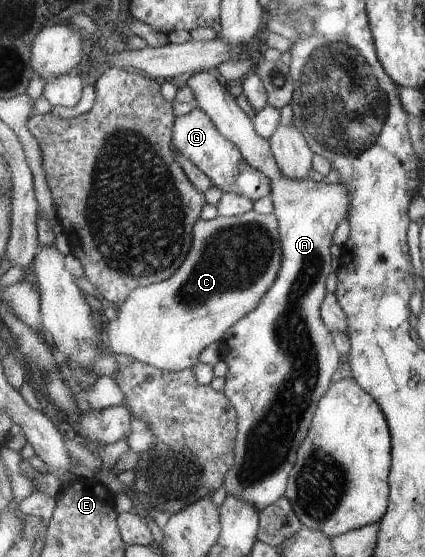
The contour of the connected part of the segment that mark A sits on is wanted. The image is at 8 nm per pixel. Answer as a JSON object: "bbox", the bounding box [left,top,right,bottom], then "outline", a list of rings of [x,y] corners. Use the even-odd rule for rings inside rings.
{"bbox":[186,71,352,512],"outline":[[[207,71],[193,74],[186,81],[186,85],[193,90],[197,107],[209,114],[221,135],[236,143],[244,158],[269,176],[272,183],[273,213],[278,217],[280,225],[284,256],[277,281],[264,295],[259,307],[230,327],[227,335],[218,344],[222,350],[222,359],[229,367],[225,375],[226,386],[223,393],[228,396],[238,413],[236,462],[226,474],[225,491],[252,503],[252,506],[262,512],[286,495],[289,476],[296,465],[300,445],[308,437],[319,402],[335,379],[345,370],[346,362],[337,349],[333,332],[324,323],[321,310],[328,294],[325,287],[327,275],[331,275],[336,268],[336,260],[331,255],[333,235],[339,223],[349,219],[352,195],[347,184],[341,181],[329,184],[311,178],[297,179],[286,176],[277,163],[276,155],[273,155],[270,140],[262,138],[256,132],[252,118],[237,105],[231,88],[221,83],[215,75]]]}

